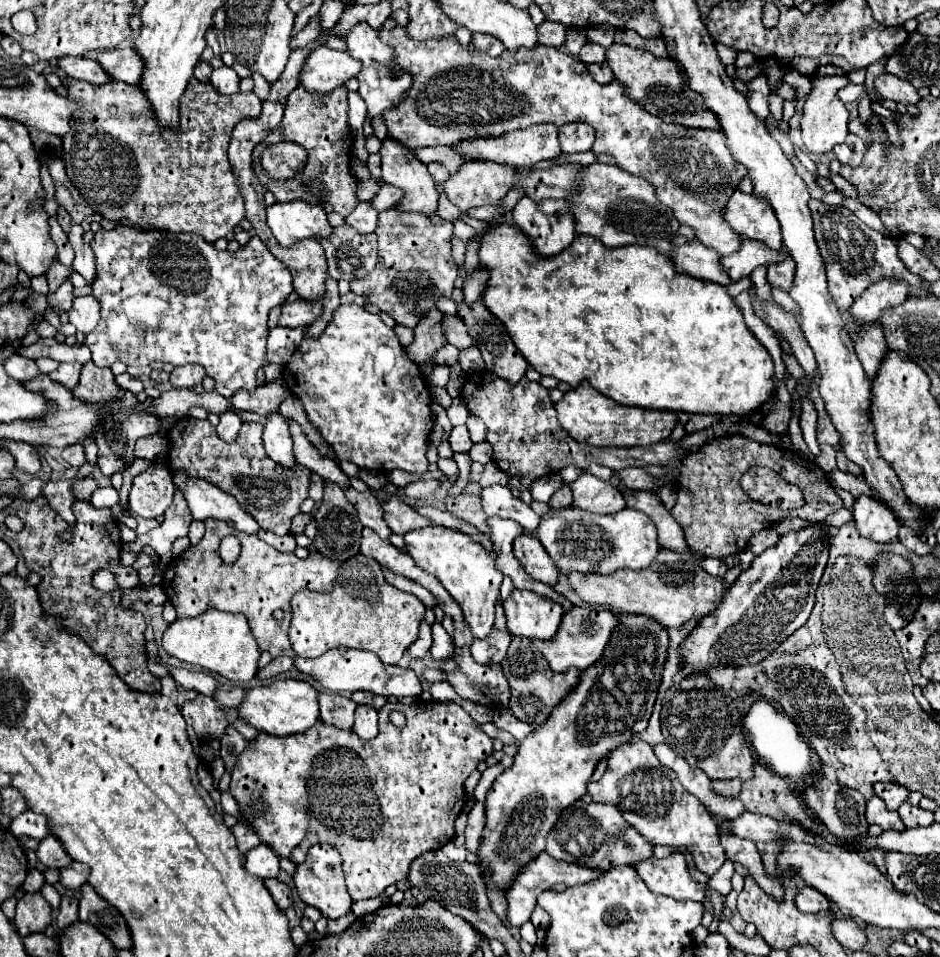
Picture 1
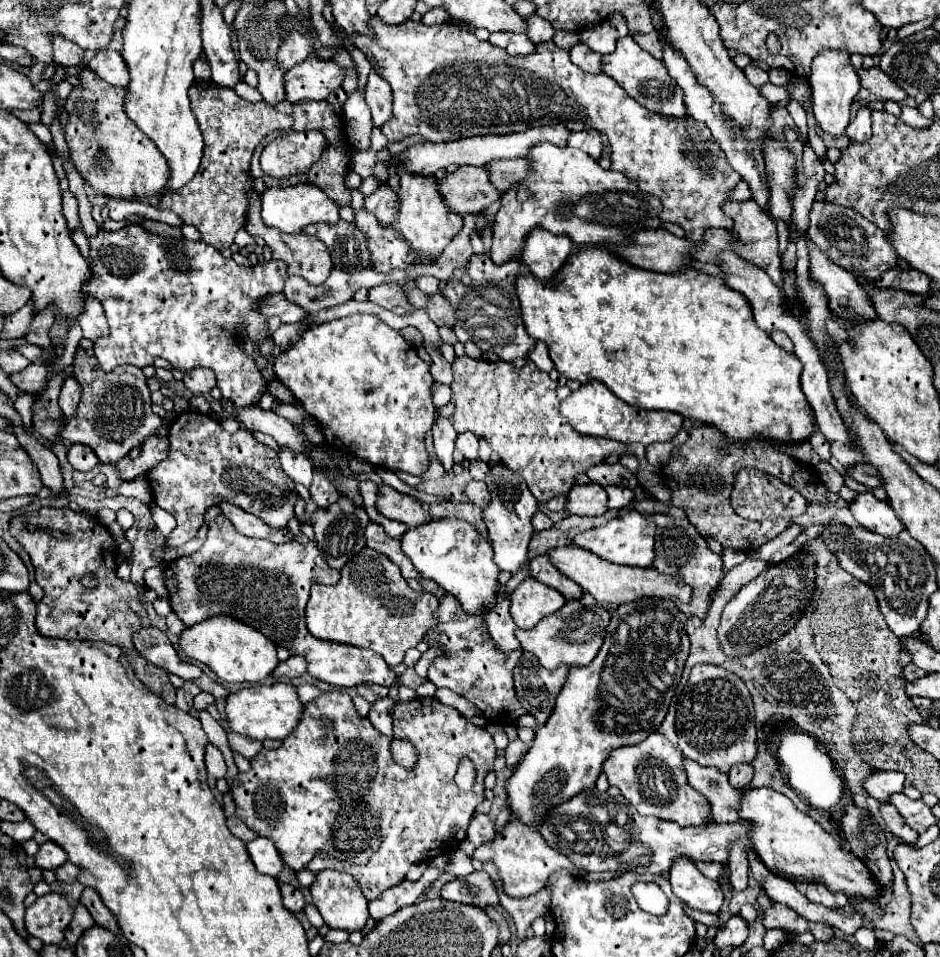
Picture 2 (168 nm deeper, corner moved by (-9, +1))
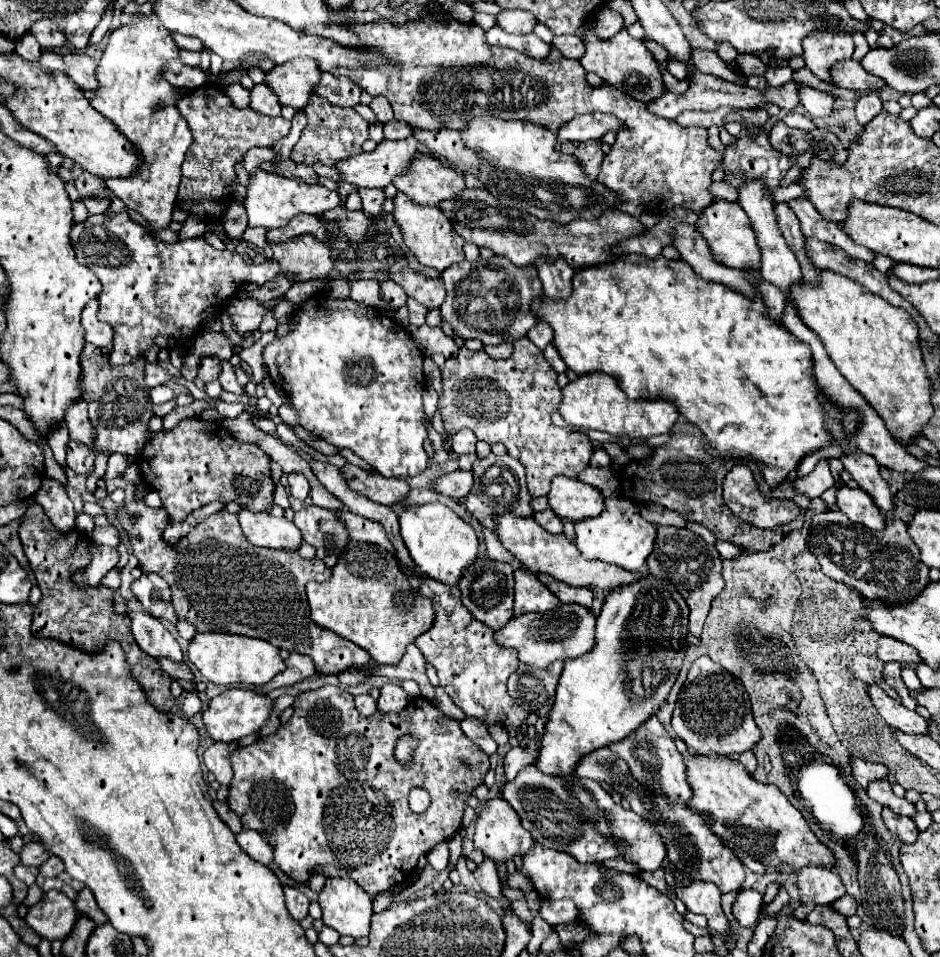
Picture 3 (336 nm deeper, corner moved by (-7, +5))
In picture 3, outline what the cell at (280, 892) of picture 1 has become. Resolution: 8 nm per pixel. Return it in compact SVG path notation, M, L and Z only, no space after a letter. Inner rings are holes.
M286 886L286 888L284 888L284 894L286 894L286 908L288 908L288 912L290 912L296 920L306 918L306 916L308 916L310 900L308 900L298 888L292 888L292 886Z

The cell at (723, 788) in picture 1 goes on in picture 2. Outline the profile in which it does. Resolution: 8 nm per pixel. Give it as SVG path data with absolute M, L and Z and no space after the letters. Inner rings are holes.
M738 764L738 766L734 766L734 768L728 772L730 784L732 784L734 788L742 790L742 788L746 788L746 786L750 784L752 774L754 774L754 770L752 770L750 764Z

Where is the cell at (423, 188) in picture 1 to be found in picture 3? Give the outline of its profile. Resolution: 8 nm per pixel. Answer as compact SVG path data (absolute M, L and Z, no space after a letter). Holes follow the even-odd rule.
M402 192L396 194L394 204L396 204L394 220L396 220L396 224L400 224L406 246L410 248L410 252L416 256L416 260L422 266L434 268L442 274L448 266L460 264L464 260L464 250L462 250L464 240L462 240L462 236L458 236L454 232L454 228L450 226L450 220L442 212L438 212L438 208L418 206L408 196L404 196Z

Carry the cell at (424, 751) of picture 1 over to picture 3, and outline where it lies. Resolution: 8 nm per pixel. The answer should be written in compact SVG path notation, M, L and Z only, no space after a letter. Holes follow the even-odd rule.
M322 686L318 690L310 690L310 692L302 692L296 696L296 702L294 702L294 714L292 718L282 724L278 728L276 734L270 734L270 736L264 736L260 740L256 740L254 744L246 746L246 748L240 748L232 754L232 766L234 766L234 778L230 782L230 794L228 794L228 806L240 816L242 820L242 826L244 828L252 828L256 832L262 834L262 838L266 838L266 842L272 846L274 850L274 862L278 864L278 868L290 876L292 880L300 882L300 884L306 884L310 880L312 874L324 874L326 866L330 866L330 876L340 876L340 878L350 878L350 880L356 880L358 886L362 886L370 896L382 892L382 890L388 890L392 886L398 886L402 884L402 880L408 880L414 870L416 870L416 864L418 864L418 858L422 854L428 854L436 844L444 842L444 840L450 840L458 830L460 830L460 822L462 822L462 812L466 808L466 802L464 802L464 796L472 792L474 786L482 784L484 780L484 774L490 770L490 760L488 756L472 742L464 736L464 732L460 730L460 724L456 720L450 720L450 718L444 718L442 712L432 704L428 702L426 698L414 698L402 712L398 714L382 714L382 712L376 712L374 716L360 716L360 712L356 710L354 706L354 696L344 690L344 688L338 688L338 686ZM402 736L414 736L418 740L418 746L414 748L414 754L412 754L412 760L408 764L400 764L394 756L394 748L396 748L396 742L398 738ZM414 786L420 786L420 788L426 788L428 794L432 796L432 804L426 812L422 814L414 814L410 808L408 808L408 792L414 788ZM450 790L458 790L462 792L460 796L452 796Z

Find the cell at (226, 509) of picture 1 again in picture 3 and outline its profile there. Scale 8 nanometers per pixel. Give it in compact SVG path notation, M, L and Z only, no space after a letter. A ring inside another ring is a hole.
M250 510L238 512L244 536L254 546L264 546L272 550L298 550L302 536L298 528L284 516L276 518L270 512L254 514Z

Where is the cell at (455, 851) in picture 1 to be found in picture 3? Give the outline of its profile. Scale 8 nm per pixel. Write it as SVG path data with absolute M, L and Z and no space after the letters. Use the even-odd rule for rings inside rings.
M504 798L488 800L476 820L474 846L494 862L506 862L516 854L526 854L534 840L518 820L518 814L506 804Z

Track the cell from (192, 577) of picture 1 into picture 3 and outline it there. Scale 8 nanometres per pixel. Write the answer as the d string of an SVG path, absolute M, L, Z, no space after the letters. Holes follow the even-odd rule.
M132 500L116 510L116 516L120 520L120 526L130 538L132 554L138 558L138 566L142 572L156 572L162 576L170 590L172 590L172 602L174 610L180 620L190 622L198 632L226 632L226 634L240 634L250 638L260 638L276 648L284 648L288 652L294 652L294 644L310 644L310 658L316 664L318 672L324 674L340 674L348 668L364 668L372 662L366 650L358 648L356 644L344 640L342 636L320 628L310 618L310 608L306 602L306 582L322 582L330 578L332 570L322 564L322 560L304 560L298 552L286 552L286 550L266 550L252 546L246 536L242 536L238 516L228 512L218 512L214 516L208 516L204 522L196 524L184 538L180 538L176 544L166 544L162 538L162 532L166 528L168 516L166 510L152 508L144 504L142 500ZM130 512L138 512L136 522L130 520Z

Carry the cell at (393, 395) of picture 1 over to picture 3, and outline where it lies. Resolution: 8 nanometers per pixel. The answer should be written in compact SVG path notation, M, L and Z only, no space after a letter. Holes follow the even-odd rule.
M324 292L310 296L298 308L298 312L292 314L292 322L290 324L296 324L296 326L292 326L290 332L284 338L276 338L272 344L268 344L264 348L264 362L268 366L270 378L274 380L276 386L280 386L286 392L286 396L290 400L290 406L296 410L298 420L300 420L298 424L306 432L310 432L314 438L322 438L322 440L334 444L336 448L350 448L356 456L360 456L362 460L366 460L382 476L388 476L388 478L390 476L394 476L394 478L406 478L406 476L416 476L416 474L424 472L426 466L428 466L428 454L422 448L422 442L428 436L426 426L424 426L424 408L422 408L422 392L424 392L424 384L426 384L424 372L422 372L422 360L424 360L424 356L422 356L422 352L418 352L418 348L410 340L408 332L400 324L396 324L394 320L378 314L378 310L372 308L372 306L358 304L358 302L350 300L350 298L346 298L346 300L340 300L340 298L334 300L328 294L324 294Z

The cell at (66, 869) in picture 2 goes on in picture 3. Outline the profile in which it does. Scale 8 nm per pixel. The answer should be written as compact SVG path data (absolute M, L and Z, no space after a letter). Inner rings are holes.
M50 856L38 870L44 878L54 878L54 876L60 876L64 872L64 864L62 864L62 860Z

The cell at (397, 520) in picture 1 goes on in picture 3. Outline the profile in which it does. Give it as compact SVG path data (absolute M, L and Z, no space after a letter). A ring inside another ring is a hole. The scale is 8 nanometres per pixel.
M346 462L344 468L340 468L340 472L354 492L360 492L362 496L378 504L386 504L386 506L398 504L410 492L410 486L406 480L384 478L374 470L364 470L350 462Z

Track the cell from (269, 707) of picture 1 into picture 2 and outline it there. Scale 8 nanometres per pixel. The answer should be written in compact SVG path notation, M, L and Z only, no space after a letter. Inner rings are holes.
M276 682L272 686L256 684L230 694L226 700L226 720L230 722L230 728L256 740L284 740L300 724L302 714L304 704L298 698L298 690L286 682Z

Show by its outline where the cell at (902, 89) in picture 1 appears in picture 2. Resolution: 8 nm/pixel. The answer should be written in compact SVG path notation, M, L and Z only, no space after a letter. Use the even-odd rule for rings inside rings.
M860 68L858 76L860 76L860 84L864 88L868 88L880 100L902 102L902 100L908 98L908 94L886 72L882 72L880 68L870 68L870 70Z

